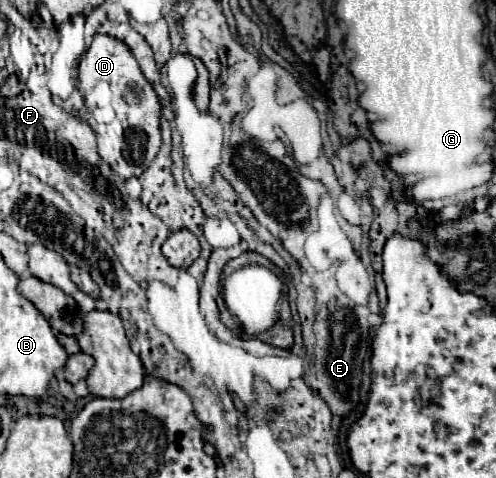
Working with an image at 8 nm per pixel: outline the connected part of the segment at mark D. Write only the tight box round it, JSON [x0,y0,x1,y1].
[79,35,161,179]

